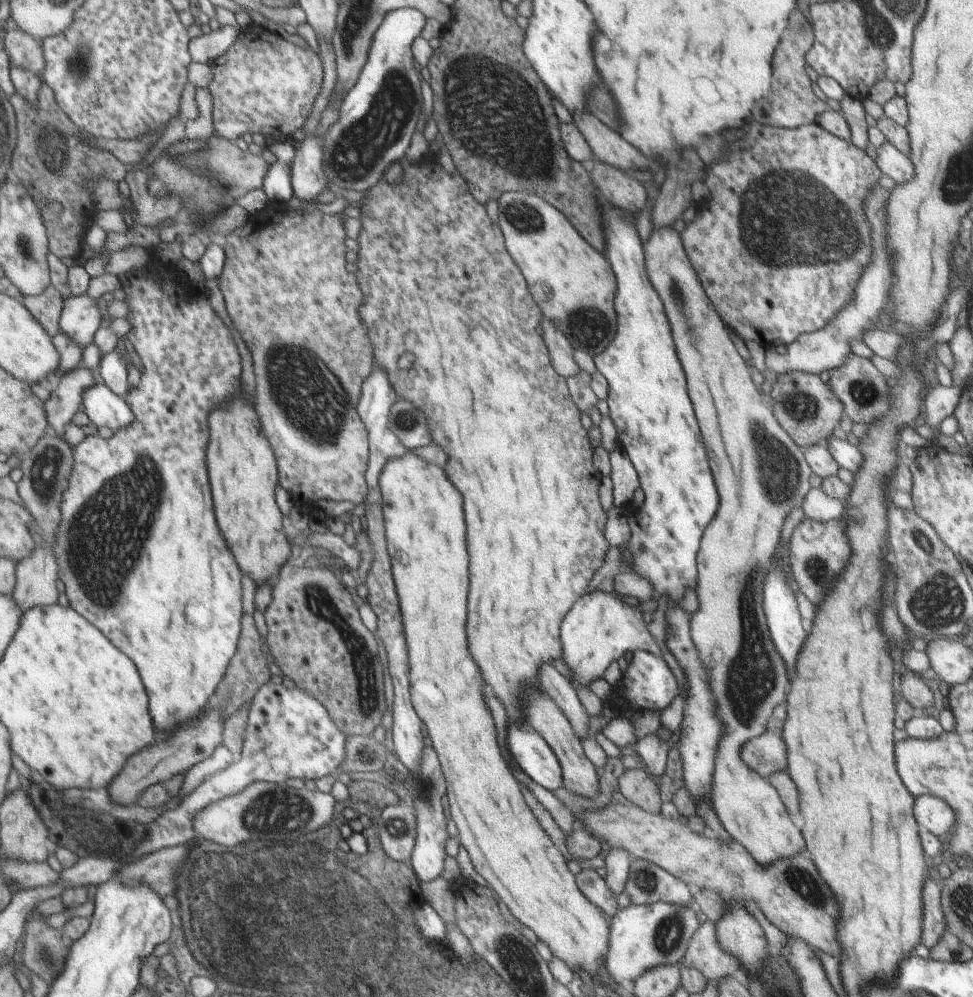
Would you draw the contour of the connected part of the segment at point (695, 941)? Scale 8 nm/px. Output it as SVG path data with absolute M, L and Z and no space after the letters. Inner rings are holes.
M709 920L697 927L679 964L698 970L707 981L737 975L740 968L735 957L724 953L718 947L715 927Z

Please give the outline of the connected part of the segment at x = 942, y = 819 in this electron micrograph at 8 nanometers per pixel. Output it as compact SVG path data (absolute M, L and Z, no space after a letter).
M915 797L914 816L920 830L927 829L931 834L939 836L945 836L951 831L953 812L937 797Z

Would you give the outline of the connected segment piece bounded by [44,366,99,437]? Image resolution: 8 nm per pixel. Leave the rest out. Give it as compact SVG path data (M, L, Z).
M85 366L61 375L58 387L44 403L51 433L65 436L65 428L73 423L74 414L83 408L82 396L85 389L98 382L95 373Z

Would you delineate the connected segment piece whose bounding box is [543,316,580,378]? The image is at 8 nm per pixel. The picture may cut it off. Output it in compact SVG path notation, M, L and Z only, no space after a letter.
M545 316L543 320L543 332L545 332L546 343L551 353L551 366L563 378L574 377L580 368L571 358L571 351L573 346L557 330L554 323L549 321Z

